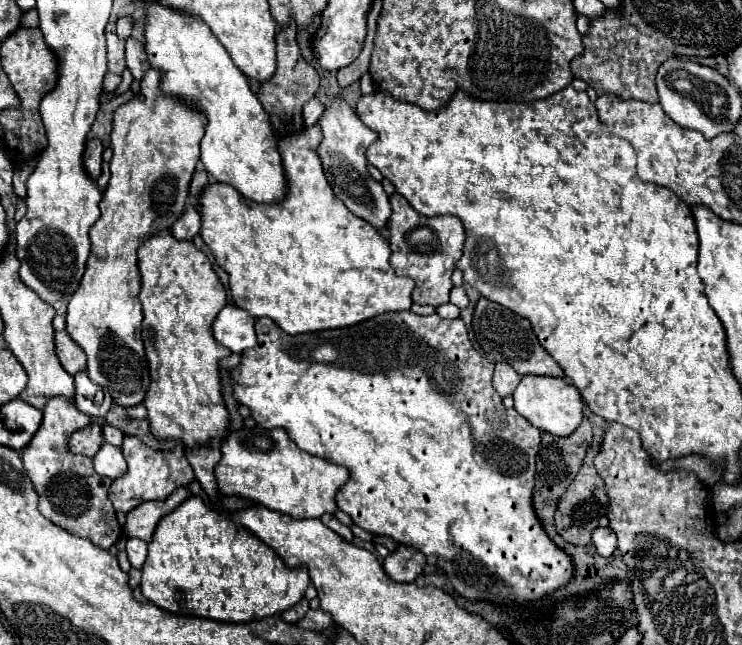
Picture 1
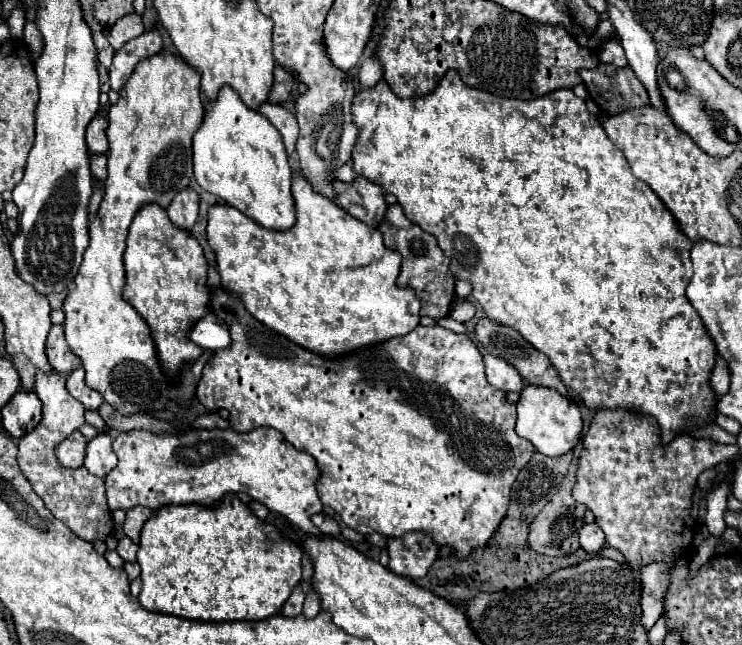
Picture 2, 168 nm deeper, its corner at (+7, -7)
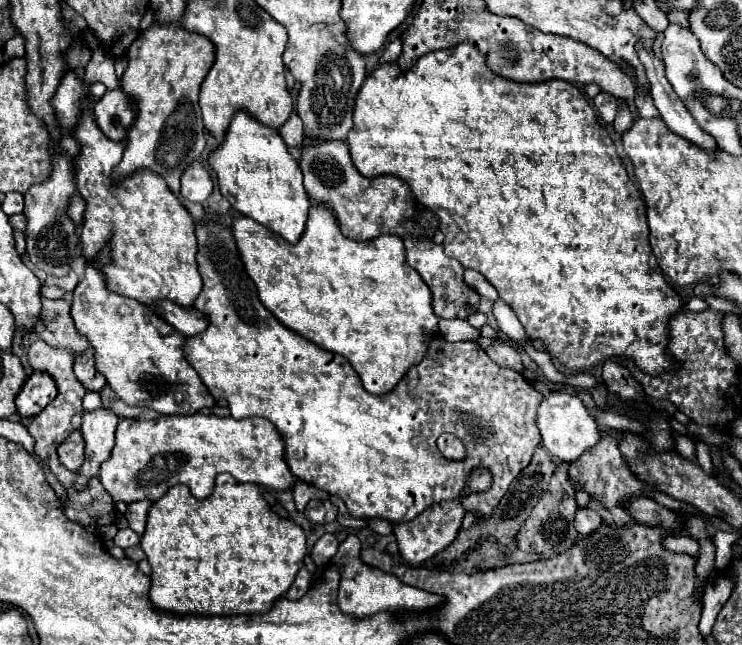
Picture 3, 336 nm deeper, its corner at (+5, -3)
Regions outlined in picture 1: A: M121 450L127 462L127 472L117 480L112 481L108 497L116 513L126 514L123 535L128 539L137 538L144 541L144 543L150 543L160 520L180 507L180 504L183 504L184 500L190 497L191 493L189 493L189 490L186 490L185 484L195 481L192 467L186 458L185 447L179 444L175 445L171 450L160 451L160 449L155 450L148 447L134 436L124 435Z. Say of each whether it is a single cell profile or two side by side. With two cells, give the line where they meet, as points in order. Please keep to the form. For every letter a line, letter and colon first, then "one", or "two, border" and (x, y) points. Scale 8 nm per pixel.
A: two, border (184, 487), (178, 487), (164, 499), (144, 501), (133, 507), (126, 514)

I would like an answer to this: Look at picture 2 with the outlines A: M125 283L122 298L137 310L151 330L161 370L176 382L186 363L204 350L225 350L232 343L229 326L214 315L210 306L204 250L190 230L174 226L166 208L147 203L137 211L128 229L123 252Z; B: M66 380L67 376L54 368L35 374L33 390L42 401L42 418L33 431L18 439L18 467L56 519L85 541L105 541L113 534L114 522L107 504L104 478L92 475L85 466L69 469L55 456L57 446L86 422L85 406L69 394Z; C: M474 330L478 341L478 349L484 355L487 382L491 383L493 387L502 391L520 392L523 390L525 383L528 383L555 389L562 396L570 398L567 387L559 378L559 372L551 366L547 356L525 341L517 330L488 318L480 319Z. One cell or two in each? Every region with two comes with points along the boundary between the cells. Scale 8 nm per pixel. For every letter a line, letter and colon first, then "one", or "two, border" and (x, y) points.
A: two, border (211, 312), (205, 314), (187, 333), (187, 336), (193, 342), (204, 349)
B: one
C: two, border (484, 355), (494, 355), (502, 358), (519, 373), (525, 382)

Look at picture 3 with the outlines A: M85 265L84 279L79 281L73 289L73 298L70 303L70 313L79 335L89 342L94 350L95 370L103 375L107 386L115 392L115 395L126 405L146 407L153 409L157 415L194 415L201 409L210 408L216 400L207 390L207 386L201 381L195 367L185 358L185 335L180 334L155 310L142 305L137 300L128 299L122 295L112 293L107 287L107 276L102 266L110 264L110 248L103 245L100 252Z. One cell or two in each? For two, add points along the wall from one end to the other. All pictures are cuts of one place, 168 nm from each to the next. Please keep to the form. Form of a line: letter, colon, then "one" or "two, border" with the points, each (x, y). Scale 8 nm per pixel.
A: one

